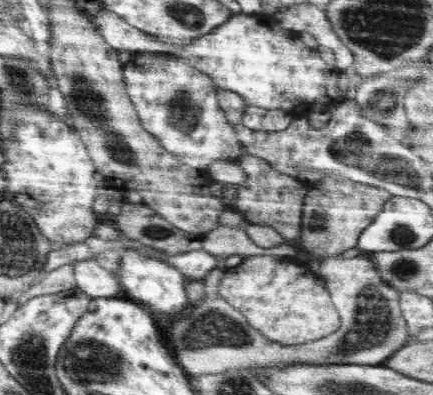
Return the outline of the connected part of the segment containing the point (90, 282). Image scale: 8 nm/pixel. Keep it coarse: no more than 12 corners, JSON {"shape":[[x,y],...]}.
{"shape":[[95,258],[74,262],[76,285],[94,299],[125,296]]}

